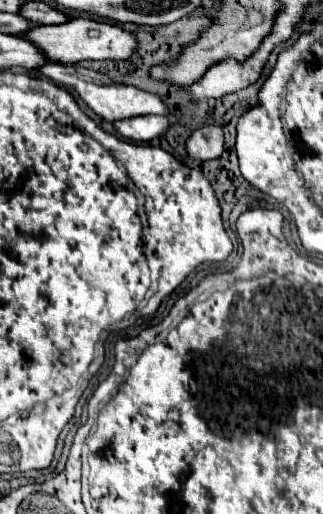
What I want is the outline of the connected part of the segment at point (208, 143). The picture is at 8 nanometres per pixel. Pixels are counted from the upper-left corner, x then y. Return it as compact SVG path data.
M202 126L186 140L186 152L192 160L214 160L224 152L224 136L218 126Z

